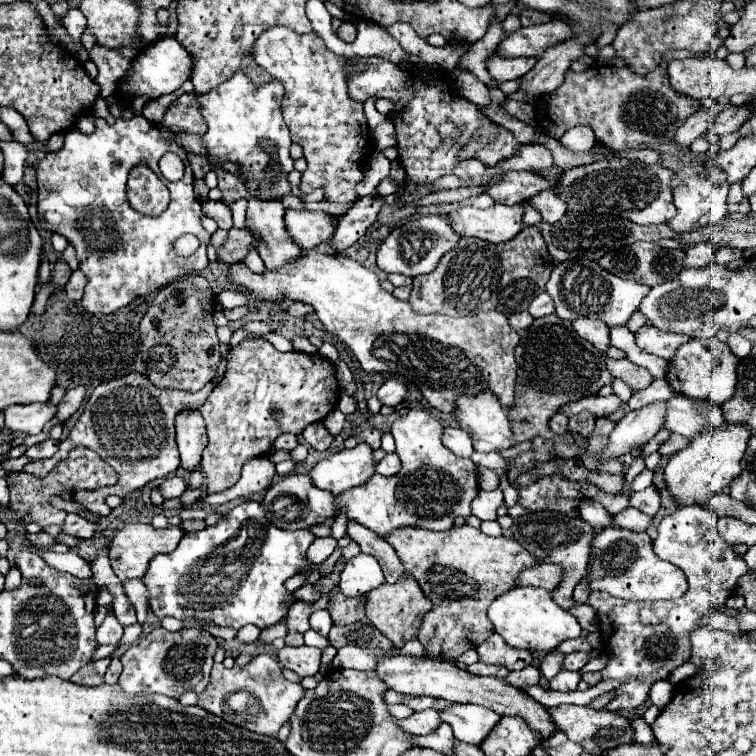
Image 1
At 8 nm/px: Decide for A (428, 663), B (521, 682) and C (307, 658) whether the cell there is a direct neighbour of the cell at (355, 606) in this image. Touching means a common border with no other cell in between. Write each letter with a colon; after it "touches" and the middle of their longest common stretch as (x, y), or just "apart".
A: apart
B: apart
C: apart

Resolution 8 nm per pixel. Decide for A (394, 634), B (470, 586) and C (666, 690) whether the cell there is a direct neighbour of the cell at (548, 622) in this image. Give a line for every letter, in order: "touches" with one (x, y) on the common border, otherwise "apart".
A: apart
B: touches (491, 603)
C: apart

